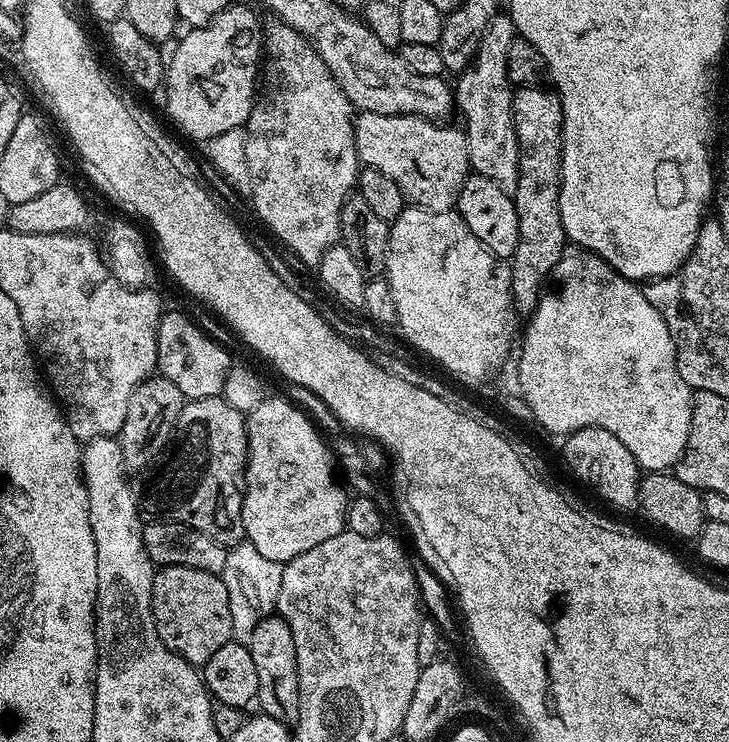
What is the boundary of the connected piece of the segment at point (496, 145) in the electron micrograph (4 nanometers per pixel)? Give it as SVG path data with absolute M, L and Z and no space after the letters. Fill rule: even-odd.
M498 14L486 26L476 51L476 57L454 80L454 102L464 115L462 127L468 136L468 167L482 178L490 178L501 190L515 193L520 173L520 151L514 130L512 94L514 86L508 81L506 54L510 42L518 38L511 16Z

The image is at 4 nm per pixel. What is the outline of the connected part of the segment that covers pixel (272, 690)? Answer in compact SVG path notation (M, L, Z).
M278 614L267 616L258 626L254 626L247 641L250 658L258 669L258 694L255 703L260 704L263 715L274 718L289 726L295 725L300 713L298 702L298 654L294 650L294 634L290 626Z

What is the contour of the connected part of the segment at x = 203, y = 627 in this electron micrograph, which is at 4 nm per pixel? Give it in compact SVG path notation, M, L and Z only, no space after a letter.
M186 566L161 567L152 578L152 617L162 643L197 666L204 665L234 636L230 598L223 579L215 572Z

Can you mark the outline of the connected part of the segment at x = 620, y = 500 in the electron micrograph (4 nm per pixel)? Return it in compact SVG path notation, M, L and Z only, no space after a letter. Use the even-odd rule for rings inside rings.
M583 428L572 432L563 441L564 460L568 468L588 488L593 488L602 499L616 508L637 507L640 498L642 469L637 464L634 454L610 434L610 430L601 428Z

